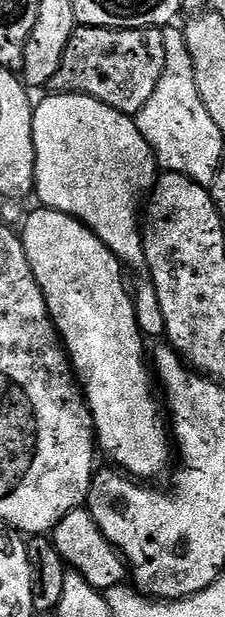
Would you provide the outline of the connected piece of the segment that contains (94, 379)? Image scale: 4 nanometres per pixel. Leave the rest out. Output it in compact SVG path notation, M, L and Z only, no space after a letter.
M38 206L35 209L27 218L26 225L20 228L24 254L44 294L44 302L48 306L54 328L62 337L62 346L70 357L70 367L74 369L78 383L84 389L86 402L94 419L97 447L101 455L103 452L104 455L111 456L119 464L115 465L131 477L146 478L142 476L160 471L169 462L171 445L168 443L167 433L165 436L160 429L154 428L158 404L150 389L152 368L148 363L148 348L146 352L142 345L144 337L138 328L131 293L128 288L126 292L126 284L122 281L124 265L112 254L112 250L108 250L108 246L104 246L104 242L100 242L98 235L87 224L51 208Z

